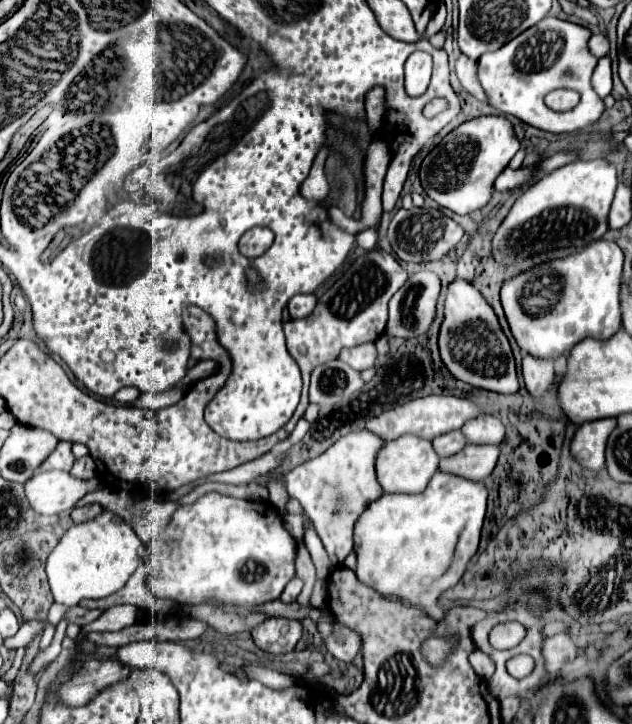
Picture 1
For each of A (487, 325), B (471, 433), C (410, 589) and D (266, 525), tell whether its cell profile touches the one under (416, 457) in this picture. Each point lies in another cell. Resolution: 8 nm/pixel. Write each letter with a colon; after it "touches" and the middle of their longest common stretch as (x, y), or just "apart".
A: apart
B: apart
C: touches (413, 493)
D: apart

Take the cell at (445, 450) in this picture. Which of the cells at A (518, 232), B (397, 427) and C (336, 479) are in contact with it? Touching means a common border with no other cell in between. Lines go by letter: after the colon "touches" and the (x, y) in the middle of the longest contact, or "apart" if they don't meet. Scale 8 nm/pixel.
A: apart
B: touches (444, 433)
C: apart

